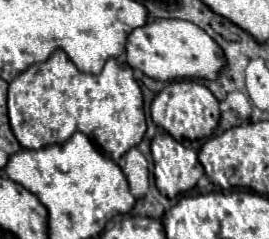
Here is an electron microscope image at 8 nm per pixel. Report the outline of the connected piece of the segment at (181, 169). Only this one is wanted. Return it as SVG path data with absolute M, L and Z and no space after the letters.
M170 135L154 137L152 157L156 187L168 199L188 193L204 175L204 167L198 163L196 151L182 147Z

